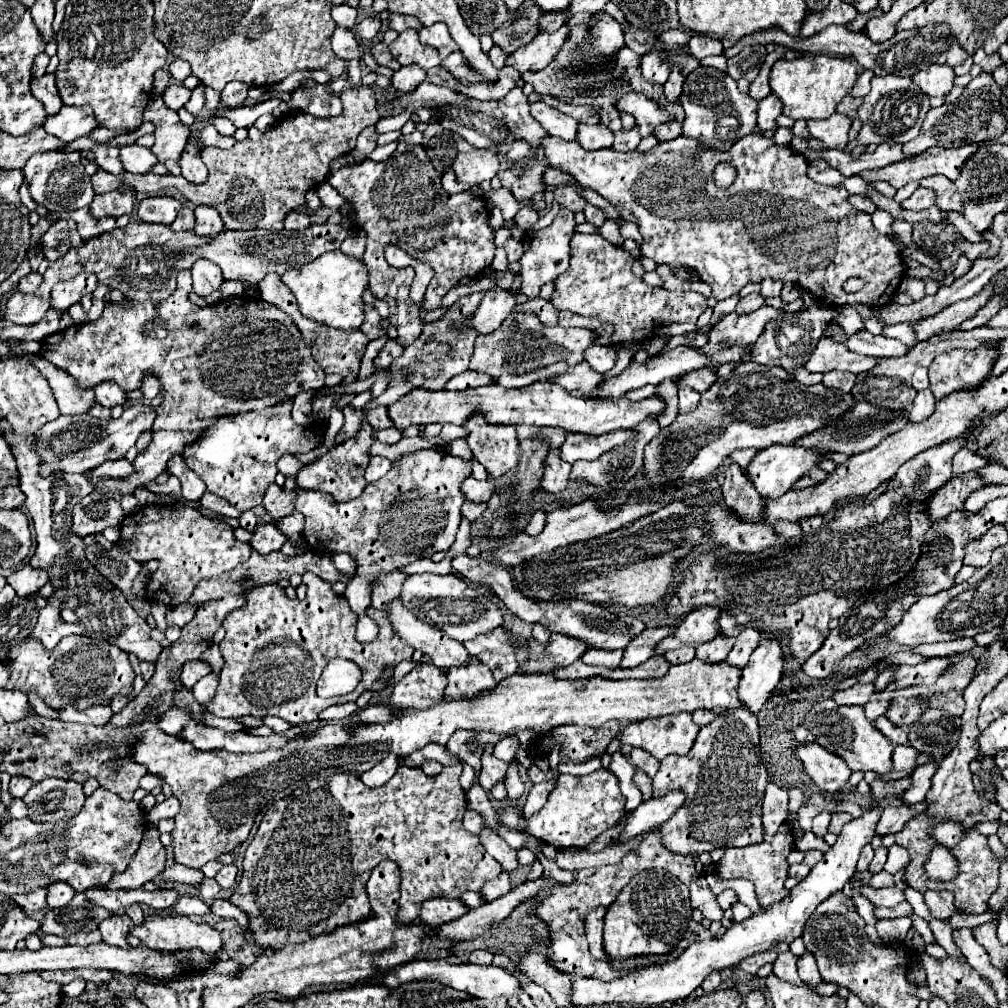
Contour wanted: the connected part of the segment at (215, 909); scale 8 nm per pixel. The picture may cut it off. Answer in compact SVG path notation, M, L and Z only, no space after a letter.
M221 898L213 900L211 902L211 912L215 916L221 916L221 918L233 918L233 920L239 922L239 926L243 930L247 930L247 914L243 910L239 910L237 906L233 906L229 900L221 900Z

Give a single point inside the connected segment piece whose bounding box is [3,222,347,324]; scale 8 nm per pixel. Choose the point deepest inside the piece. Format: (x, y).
(142, 260)

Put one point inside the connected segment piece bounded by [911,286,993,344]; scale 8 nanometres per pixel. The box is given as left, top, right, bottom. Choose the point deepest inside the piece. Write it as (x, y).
(950, 318)

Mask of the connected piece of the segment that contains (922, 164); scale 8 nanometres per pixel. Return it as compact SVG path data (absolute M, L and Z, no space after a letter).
M981 142L981 144L965 144L959 148L931 148L927 152L923 152L921 156L915 158L907 158L895 164L889 164L885 168L879 170L865 170L859 176L865 182L873 182L873 180L885 180L889 182L893 188L903 188L907 182L913 180L921 180L927 176L947 176L949 180L957 180L961 174L961 168L965 164L965 160L969 160L969 156L973 156L981 146L989 146L995 142Z

